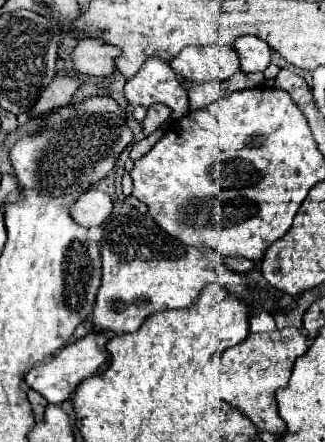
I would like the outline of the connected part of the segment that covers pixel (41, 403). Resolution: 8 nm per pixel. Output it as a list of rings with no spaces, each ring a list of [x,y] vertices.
[[[26,390],[26,394],[28,394],[28,400],[30,400],[30,404],[32,404],[32,410],[34,410],[34,418],[36,418],[36,422],[40,422],[42,420],[42,416],[44,416],[44,408],[48,406],[48,402],[38,394],[38,392],[34,392],[34,390]]]

